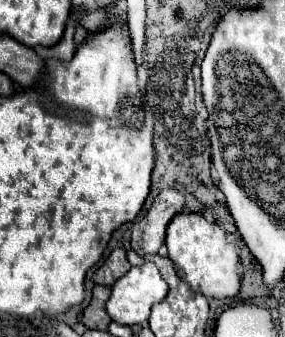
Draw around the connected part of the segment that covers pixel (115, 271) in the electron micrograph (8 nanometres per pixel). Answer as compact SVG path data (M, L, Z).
M115 248L109 254L109 258L103 262L103 266L93 274L93 280L95 280L95 284L113 286L129 268L131 268L131 264L127 262L127 252L123 248Z

